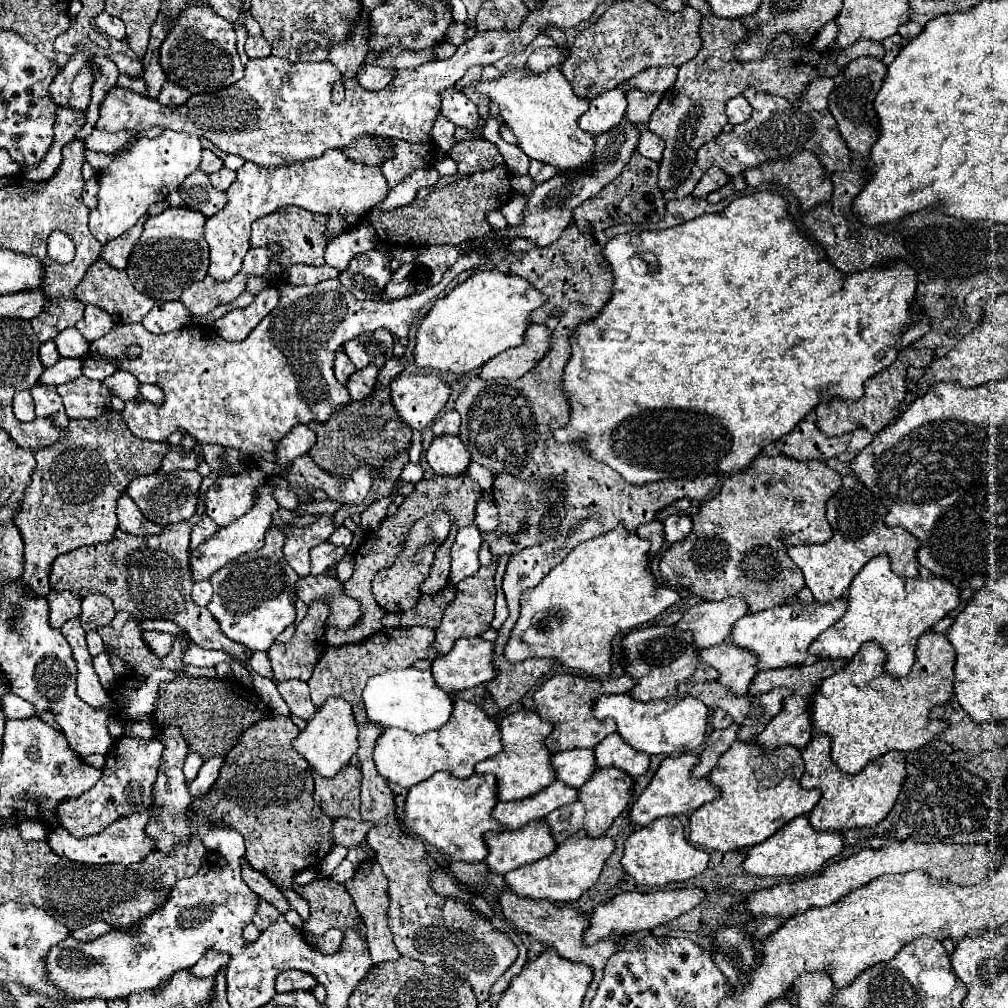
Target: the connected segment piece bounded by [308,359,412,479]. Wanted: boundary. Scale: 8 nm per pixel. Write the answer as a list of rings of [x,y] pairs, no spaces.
[[[406,359],[386,361],[384,367],[380,369],[378,381],[374,385],[374,393],[368,399],[352,401],[340,409],[334,409],[332,417],[326,423],[310,421],[308,427],[316,433],[318,441],[308,451],[308,457],[312,457],[312,461],[316,461],[320,469],[336,477],[348,479],[360,465],[370,465],[374,479],[380,479],[382,467],[388,461],[392,461],[400,451],[410,447],[412,429],[408,429],[400,421],[394,405],[390,403],[390,383],[394,377],[402,373],[404,367],[406,367]]]

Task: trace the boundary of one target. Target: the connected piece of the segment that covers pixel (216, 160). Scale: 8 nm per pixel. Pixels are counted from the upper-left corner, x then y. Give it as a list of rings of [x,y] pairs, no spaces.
[[[202,149],[200,171],[204,171],[204,173],[214,173],[214,171],[218,171],[222,165],[224,165],[224,163],[222,163],[220,157],[216,157],[216,155],[214,155],[212,151],[208,151],[208,149]]]

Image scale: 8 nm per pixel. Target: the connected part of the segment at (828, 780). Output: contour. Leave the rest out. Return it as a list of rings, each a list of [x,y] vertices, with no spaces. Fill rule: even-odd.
[[[818,735],[814,737],[804,749],[802,759],[806,765],[806,771],[800,779],[802,787],[818,787],[822,791],[820,803],[812,809],[808,815],[810,825],[816,831],[848,831],[858,827],[874,827],[890,813],[894,807],[894,801],[902,789],[906,771],[904,771],[904,755],[900,751],[890,751],[882,755],[880,759],[874,759],[872,763],[862,769],[860,775],[848,775],[836,769],[836,765],[830,759],[830,737]]]

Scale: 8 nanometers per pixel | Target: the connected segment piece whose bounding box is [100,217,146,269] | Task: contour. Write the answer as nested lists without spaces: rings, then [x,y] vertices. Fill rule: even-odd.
[[[142,217],[130,231],[126,231],[124,235],[108,241],[108,243],[102,247],[100,257],[102,257],[106,263],[110,263],[114,269],[124,269],[124,267],[126,267],[128,255],[130,255],[134,243],[138,241],[138,237],[142,235],[144,219],[146,219],[146,217]]]

